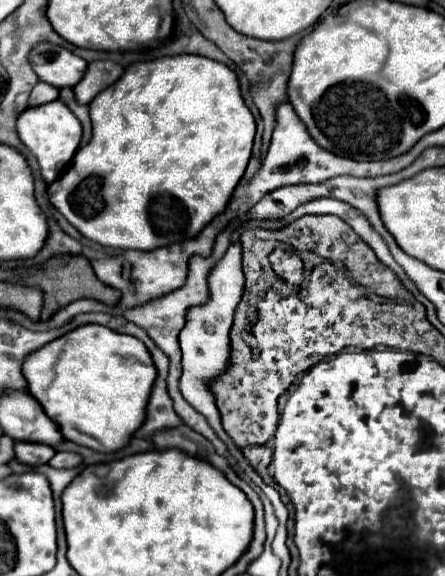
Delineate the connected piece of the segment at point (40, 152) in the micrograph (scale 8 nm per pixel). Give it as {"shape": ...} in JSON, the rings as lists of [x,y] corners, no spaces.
{"shape":[[[52,101],[40,107],[28,107],[26,111],[22,111],[20,119],[18,119],[18,135],[22,139],[22,143],[34,153],[34,157],[40,163],[40,171],[42,171],[42,179],[46,183],[52,183],[60,177],[60,173],[66,171],[70,159],[74,157],[80,139],[82,139],[82,125],[78,121],[78,117],[60,101]]]}

